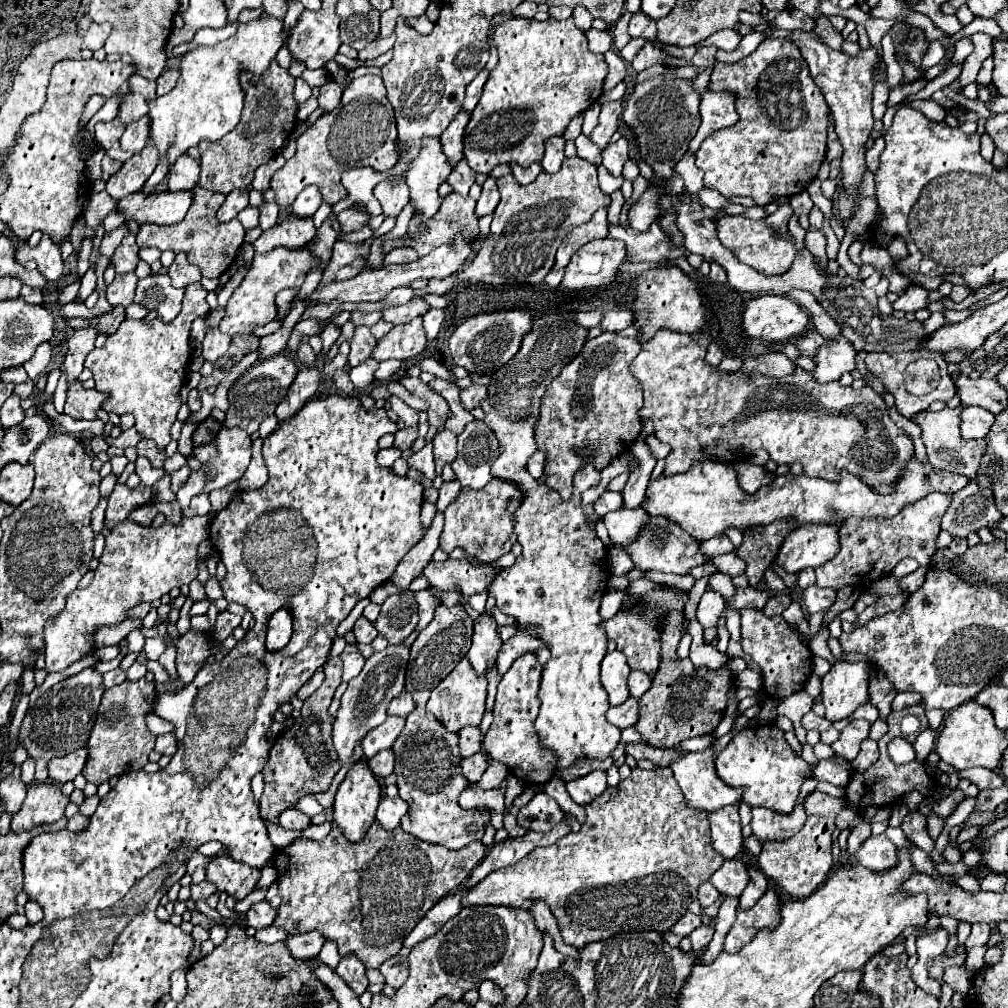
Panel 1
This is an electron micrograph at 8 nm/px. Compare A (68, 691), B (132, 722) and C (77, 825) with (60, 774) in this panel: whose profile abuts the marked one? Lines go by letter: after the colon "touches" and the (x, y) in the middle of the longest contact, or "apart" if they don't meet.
A: touches (58, 757)
B: touches (86, 758)
C: apart

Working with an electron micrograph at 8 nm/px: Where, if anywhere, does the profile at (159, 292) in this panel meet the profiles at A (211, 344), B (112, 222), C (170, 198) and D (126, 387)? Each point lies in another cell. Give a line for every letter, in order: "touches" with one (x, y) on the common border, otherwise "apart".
A: apart
B: apart
C: apart
D: touches (177, 314)

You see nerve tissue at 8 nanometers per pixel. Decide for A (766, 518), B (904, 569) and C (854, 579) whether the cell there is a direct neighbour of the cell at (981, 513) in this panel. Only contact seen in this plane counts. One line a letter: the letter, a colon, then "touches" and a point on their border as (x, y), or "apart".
A: touches (962, 487)
B: apart
C: touches (944, 511)

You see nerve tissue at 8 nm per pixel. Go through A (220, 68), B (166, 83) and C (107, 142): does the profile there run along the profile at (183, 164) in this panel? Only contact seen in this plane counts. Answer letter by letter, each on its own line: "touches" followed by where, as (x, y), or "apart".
A: touches (176, 159)
B: apart
C: apart

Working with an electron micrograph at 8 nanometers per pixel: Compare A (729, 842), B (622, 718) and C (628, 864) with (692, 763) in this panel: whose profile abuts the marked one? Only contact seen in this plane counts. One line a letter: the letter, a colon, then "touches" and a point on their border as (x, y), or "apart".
A: touches (722, 808)
B: apart
C: touches (683, 794)

